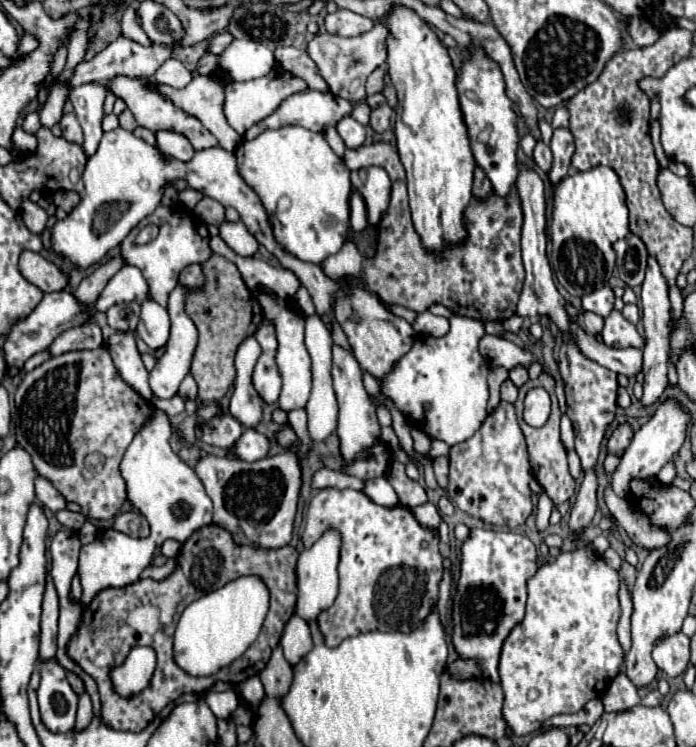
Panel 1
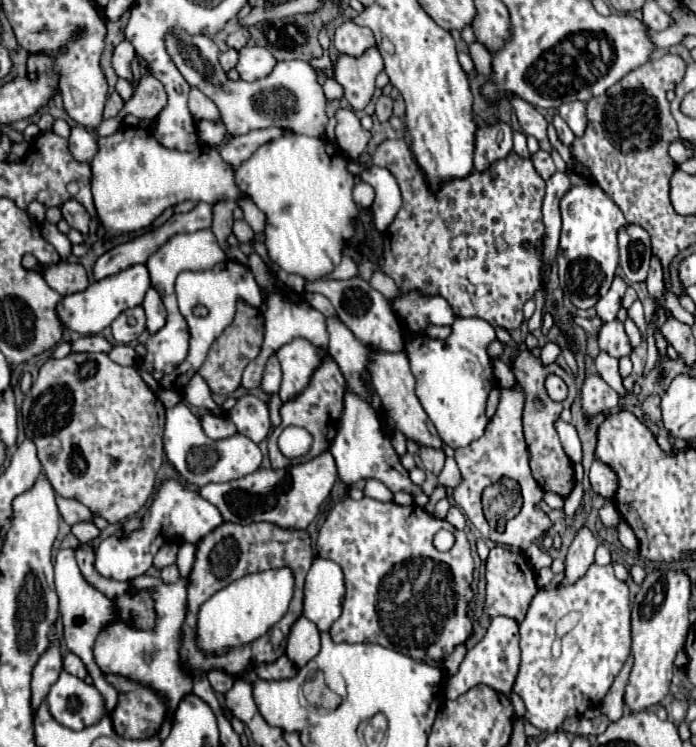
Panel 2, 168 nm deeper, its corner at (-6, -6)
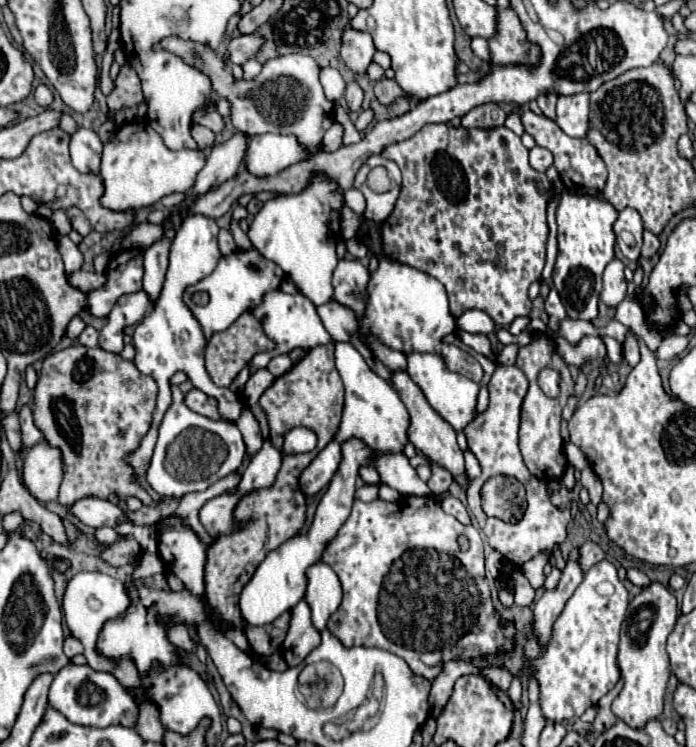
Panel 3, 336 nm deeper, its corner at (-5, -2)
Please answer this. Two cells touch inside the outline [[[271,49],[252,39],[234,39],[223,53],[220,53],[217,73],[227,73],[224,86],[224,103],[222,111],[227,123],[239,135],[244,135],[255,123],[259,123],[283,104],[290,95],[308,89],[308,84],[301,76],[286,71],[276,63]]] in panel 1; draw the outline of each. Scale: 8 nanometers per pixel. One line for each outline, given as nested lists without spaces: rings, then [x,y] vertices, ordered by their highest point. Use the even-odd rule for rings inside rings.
[[[234,39],[220,53],[217,73],[227,73],[227,81],[246,82],[267,75],[276,64],[271,49],[252,39]]]
[[[276,63],[267,75],[258,79],[251,79],[246,82],[225,81],[222,111],[227,118],[227,123],[233,127],[233,130],[237,131],[239,135],[244,135],[245,131],[248,131],[255,123],[259,123],[275,112],[290,95],[301,93],[307,89],[308,84],[301,76],[286,71]]]

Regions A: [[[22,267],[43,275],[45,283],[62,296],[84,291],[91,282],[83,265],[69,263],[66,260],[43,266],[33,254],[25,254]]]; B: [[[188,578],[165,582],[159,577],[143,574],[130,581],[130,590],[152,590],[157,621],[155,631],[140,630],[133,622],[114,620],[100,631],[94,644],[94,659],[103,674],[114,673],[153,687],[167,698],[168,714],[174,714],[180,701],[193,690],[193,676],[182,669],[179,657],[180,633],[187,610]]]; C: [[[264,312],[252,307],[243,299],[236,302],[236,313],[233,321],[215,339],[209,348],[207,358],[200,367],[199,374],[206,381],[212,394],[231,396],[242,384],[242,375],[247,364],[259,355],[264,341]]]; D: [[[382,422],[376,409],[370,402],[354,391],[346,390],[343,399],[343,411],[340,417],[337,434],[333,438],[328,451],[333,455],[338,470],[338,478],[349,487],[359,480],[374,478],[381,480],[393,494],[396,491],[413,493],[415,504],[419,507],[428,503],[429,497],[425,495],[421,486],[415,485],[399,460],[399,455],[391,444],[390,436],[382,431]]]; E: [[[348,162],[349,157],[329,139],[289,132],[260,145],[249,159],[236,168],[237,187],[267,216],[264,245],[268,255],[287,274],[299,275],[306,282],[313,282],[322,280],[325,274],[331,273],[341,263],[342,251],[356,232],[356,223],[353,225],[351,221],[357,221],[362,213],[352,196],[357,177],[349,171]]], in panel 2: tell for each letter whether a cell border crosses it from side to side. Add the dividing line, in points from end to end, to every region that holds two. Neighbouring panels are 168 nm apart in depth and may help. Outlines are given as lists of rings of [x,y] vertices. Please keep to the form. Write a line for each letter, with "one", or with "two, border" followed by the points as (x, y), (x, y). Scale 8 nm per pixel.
A: one
B: one
C: one
D: one
E: one

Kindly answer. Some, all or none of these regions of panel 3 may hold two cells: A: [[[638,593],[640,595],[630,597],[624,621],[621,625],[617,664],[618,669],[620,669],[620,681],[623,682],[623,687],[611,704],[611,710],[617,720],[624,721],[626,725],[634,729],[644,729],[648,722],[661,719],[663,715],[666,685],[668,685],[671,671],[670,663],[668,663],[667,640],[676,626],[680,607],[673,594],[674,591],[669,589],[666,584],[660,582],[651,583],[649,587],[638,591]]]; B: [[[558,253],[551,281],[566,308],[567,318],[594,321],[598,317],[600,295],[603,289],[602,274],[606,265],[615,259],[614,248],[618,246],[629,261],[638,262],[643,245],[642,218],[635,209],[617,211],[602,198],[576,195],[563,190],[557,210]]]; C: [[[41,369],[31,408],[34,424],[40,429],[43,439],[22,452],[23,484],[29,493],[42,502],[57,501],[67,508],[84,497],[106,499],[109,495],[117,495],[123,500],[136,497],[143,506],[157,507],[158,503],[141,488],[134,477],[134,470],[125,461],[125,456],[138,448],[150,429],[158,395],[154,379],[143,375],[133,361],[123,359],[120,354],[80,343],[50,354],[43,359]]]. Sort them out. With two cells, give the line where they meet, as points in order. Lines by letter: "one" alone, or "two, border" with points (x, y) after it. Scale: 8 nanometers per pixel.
A: one
B: two, border (619, 212), (611, 226), (616, 245)
C: two, border (43, 438), (56, 447), (62, 455), (63, 475), (57, 491), (57, 500)

